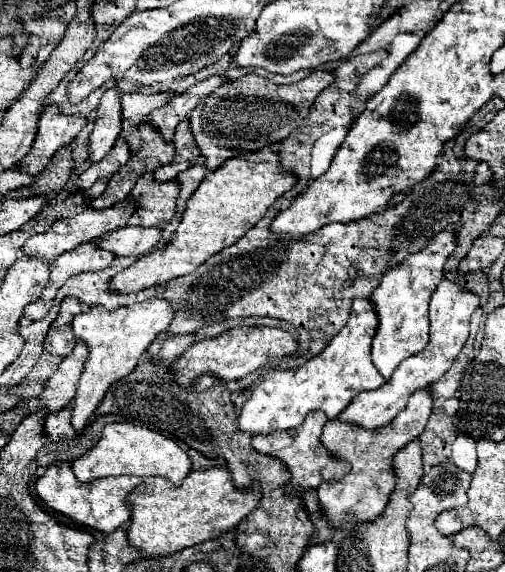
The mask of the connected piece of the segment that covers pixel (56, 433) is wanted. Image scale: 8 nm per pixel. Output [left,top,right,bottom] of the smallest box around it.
[46,407,76,443]

